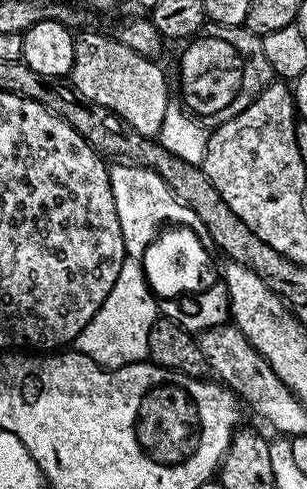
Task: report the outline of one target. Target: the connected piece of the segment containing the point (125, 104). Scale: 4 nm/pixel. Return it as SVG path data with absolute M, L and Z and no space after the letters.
M83 31L75 35L75 48L73 49L73 65L69 76L70 86L74 87L84 99L90 103L101 105L109 109L114 115L119 116L130 130L142 135L158 136L162 129L162 121L169 104L167 98L167 79L163 76L161 68L155 64L154 58L137 53L129 49L118 39L102 35L99 31Z

